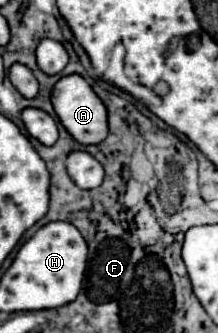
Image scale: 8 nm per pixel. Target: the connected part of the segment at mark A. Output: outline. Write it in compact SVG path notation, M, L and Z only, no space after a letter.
M80 74L64 76L54 84L52 106L54 106L54 112L56 112L58 120L62 122L62 126L80 144L98 144L106 138L106 134L108 134L108 110L106 110L104 102L98 98L98 94L92 90L92 86Z

